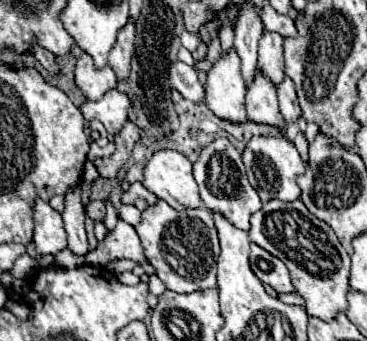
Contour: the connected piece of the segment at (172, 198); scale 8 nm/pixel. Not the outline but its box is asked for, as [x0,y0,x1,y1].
[142,150,204,210]

